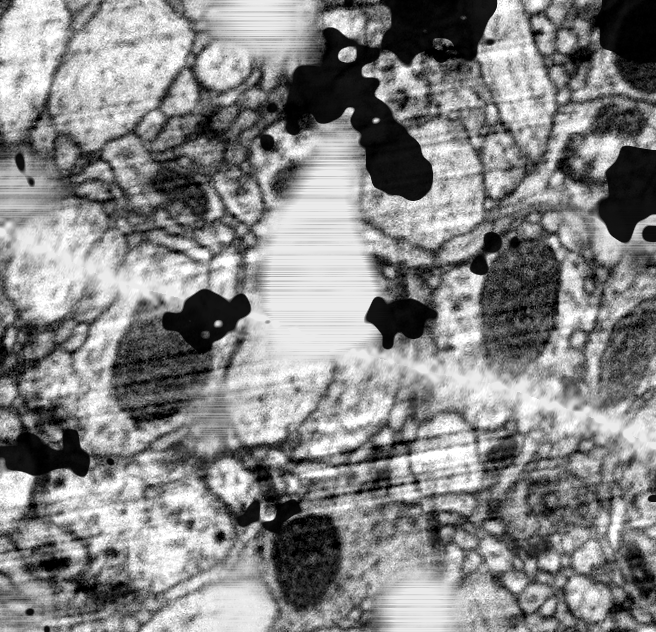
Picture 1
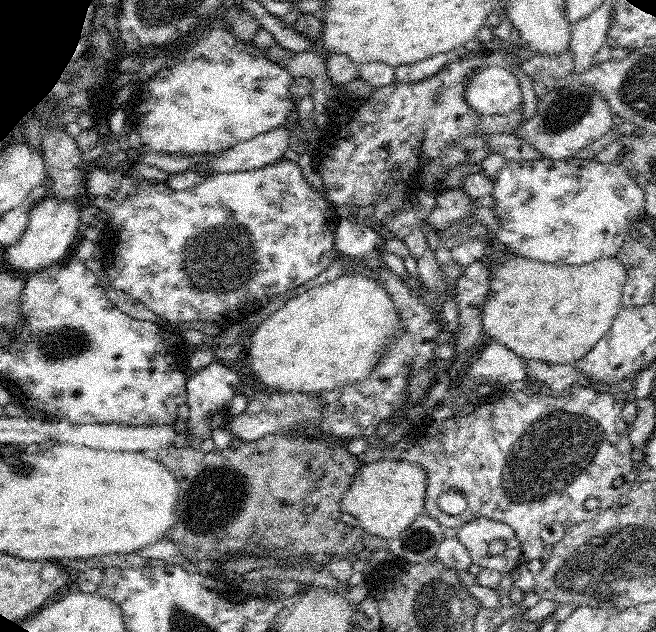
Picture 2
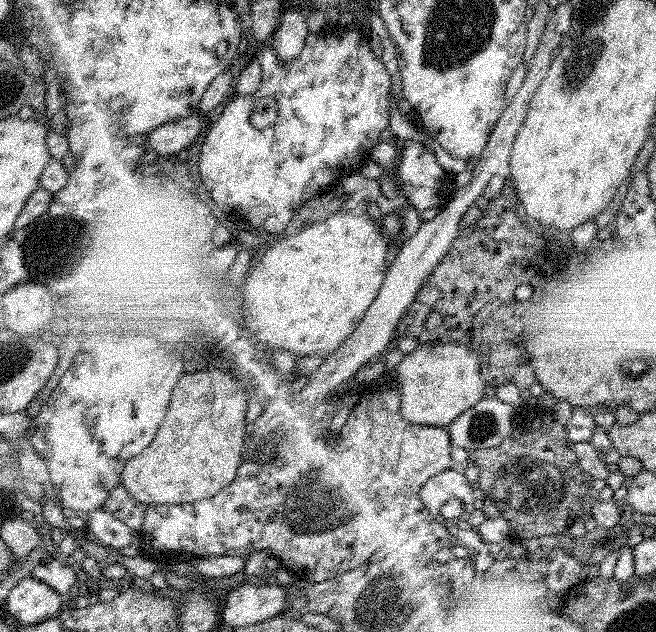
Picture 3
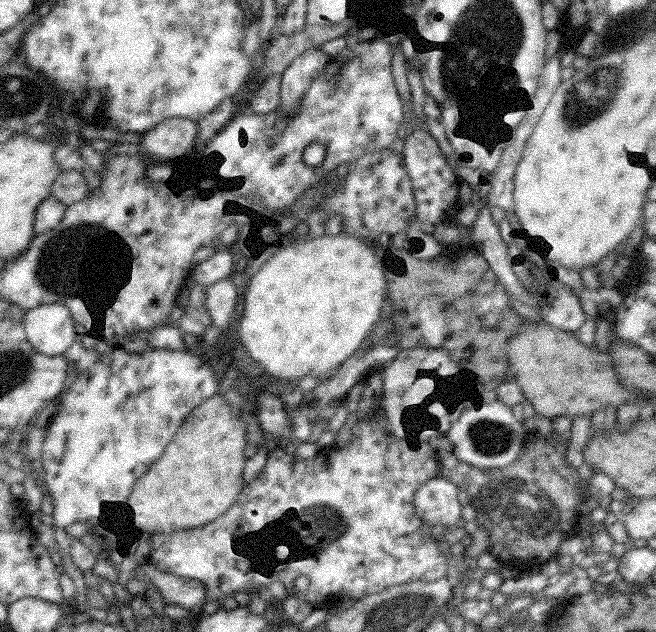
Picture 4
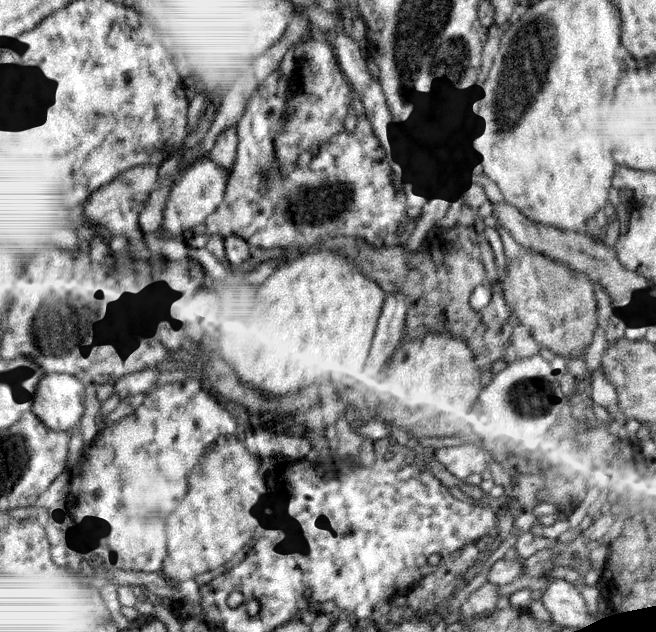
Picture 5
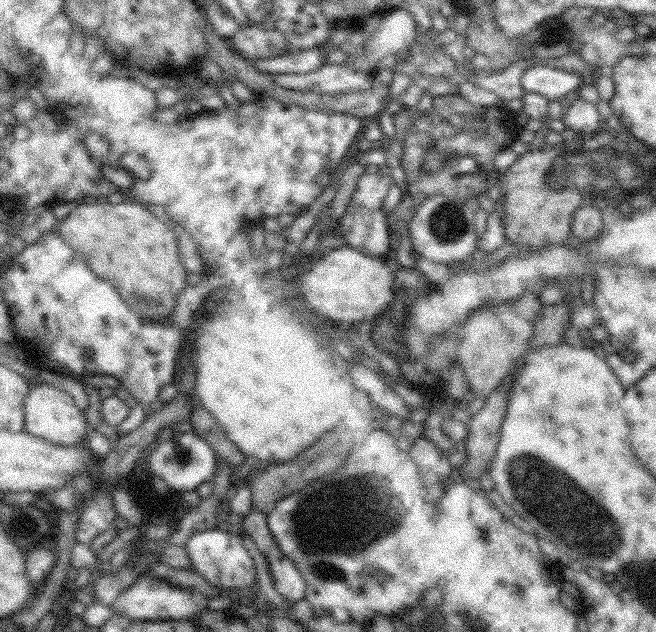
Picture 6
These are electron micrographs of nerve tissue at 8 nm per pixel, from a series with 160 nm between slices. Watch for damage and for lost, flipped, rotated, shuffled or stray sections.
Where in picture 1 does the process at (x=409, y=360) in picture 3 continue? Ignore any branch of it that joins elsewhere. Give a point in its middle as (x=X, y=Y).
(x=444, y=457)

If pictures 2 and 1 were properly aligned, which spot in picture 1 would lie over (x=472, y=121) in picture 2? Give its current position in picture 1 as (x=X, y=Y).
(x=249, y=91)

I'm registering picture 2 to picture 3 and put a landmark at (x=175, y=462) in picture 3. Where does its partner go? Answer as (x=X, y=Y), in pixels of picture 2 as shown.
(x=587, y=298)

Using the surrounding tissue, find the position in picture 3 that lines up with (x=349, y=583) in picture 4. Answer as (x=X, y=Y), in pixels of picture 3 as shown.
(x=346, y=557)

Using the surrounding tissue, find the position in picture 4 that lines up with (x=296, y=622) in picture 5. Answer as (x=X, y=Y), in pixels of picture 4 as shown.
(x=230, y=610)

